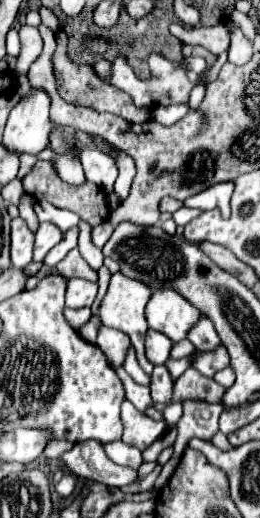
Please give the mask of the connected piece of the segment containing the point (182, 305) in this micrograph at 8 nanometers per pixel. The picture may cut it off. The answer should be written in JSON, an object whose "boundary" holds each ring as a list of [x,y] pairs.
{"boundary":[[[156,290],[146,306],[146,318],[152,330],[166,334],[176,344],[200,320],[200,312],[176,290]]]}

